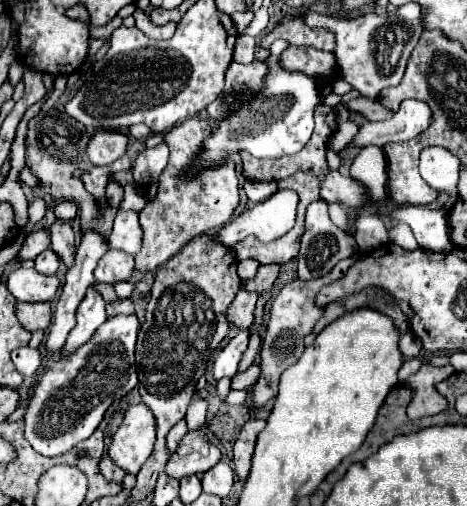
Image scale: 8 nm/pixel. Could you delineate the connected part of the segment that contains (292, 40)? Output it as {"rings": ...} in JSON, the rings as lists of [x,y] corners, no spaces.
{"rings":[[[301,16],[281,20],[281,24],[277,24],[267,36],[263,36],[261,46],[269,48],[269,44],[273,44],[277,38],[283,38],[289,44],[297,46],[315,46],[327,52],[335,50],[335,36],[325,28],[309,28]]]}

